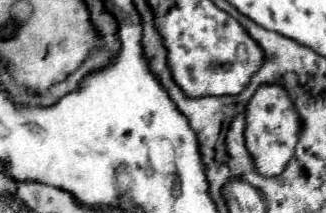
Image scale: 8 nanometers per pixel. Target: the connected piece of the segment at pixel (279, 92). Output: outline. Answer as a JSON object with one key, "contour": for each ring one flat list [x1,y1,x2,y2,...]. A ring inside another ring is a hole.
{"contour":[[261,85,261,89,257,89,257,93,251,97,247,105,247,131,245,131,247,149,253,155,255,167,261,175,275,177,283,173,297,145,297,129,299,129,297,113,285,89,281,85]]}

